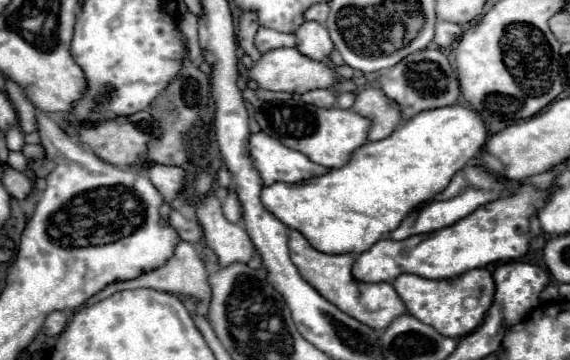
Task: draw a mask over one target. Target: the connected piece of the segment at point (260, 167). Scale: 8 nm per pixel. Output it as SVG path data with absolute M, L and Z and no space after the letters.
M265 131L251 133L249 155L253 167L263 179L263 185L273 185L277 181L301 183L329 171L327 167L307 159L307 155L303 155L301 151L279 143L279 139L271 139L271 135L267 135Z

